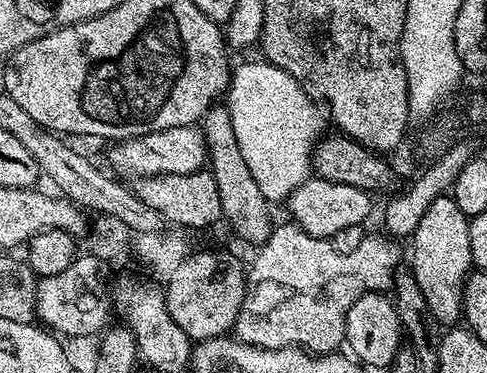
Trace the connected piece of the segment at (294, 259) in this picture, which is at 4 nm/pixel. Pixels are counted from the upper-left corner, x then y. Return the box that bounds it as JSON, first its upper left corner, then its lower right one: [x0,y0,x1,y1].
[233,221,400,355]

